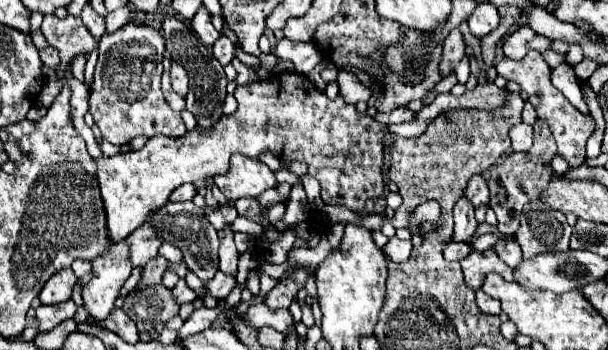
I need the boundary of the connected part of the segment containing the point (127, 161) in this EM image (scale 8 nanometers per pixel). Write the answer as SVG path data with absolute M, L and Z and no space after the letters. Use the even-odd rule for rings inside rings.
M273 75L269 81L255 81L247 85L239 85L233 93L239 107L233 115L221 117L211 129L193 129L187 131L187 137L171 139L171 137L151 137L143 149L129 153L119 153L115 157L97 159L97 179L101 189L101 199L107 215L107 235L109 241L117 243L129 237L133 229L149 221L149 217L159 211L167 201L173 189L183 183L195 183L199 179L223 175L229 171L229 157L233 153L243 153L247 157L257 157L261 151L273 151L281 161L305 161L309 165L309 175L313 175L321 183L321 197L327 205L343 205L355 213L363 211L367 199L377 199L383 195L383 139L387 135L387 127L377 123L367 113L359 113L355 105L343 101L343 97L329 99L325 93L319 93L315 85L307 81L303 75ZM281 87L295 87L295 93L287 93Z

